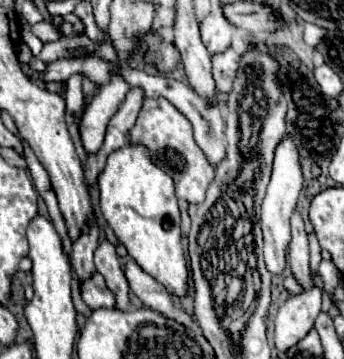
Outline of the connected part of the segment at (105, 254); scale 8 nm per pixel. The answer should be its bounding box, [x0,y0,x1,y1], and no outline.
[94,239,130,311]

